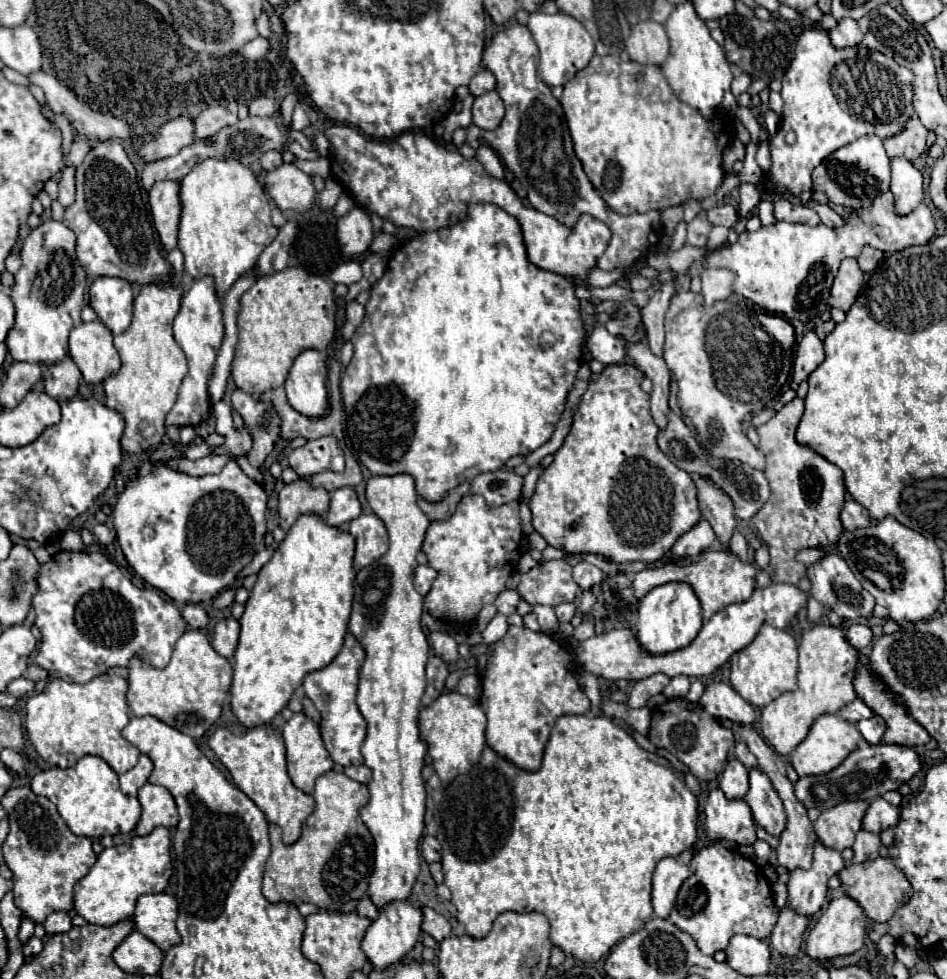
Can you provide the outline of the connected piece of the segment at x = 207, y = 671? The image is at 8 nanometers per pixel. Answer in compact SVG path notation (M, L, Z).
M188 630L182 634L166 668L156 670L140 658L132 658L128 672L130 676L126 700L132 714L156 716L158 720L188 734L190 738L200 738L220 718L222 702L232 684L230 662L210 646L206 634L200 630Z

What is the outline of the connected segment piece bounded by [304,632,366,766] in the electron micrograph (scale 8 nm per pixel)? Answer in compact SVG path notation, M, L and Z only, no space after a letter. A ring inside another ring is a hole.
M348 632L342 652L326 668L310 672L304 678L304 692L314 702L314 706L320 710L320 716L322 716L320 726L322 726L324 744L332 760L342 766L364 762L360 754L360 746L366 738L366 720L362 718L356 706L356 692L358 692L358 682L360 682L360 662L364 662L364 648L360 646L358 638L352 632Z

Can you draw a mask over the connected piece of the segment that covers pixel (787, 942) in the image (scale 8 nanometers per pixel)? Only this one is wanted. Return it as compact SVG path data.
M786 906L780 910L770 942L782 956L796 956L802 946L802 934L806 928L808 928L808 916L796 914L796 910Z

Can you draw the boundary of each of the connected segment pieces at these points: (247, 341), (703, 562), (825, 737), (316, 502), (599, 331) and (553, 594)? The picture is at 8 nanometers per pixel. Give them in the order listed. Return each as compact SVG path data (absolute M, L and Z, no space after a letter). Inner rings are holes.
M286 268L272 276L260 276L256 284L248 292L244 292L240 298L238 344L236 344L236 358L232 360L232 374L230 374L234 384L252 396L282 386L294 358L302 350L306 348L326 350L336 330L334 318L336 318L336 302L334 302L332 286L328 284L328 280L304 268Z
M704 550L696 556L684 556L684 558L676 558L668 564L664 564L662 568L656 570L642 570L634 576L634 594L640 600L646 592L650 592L652 588L666 584L666 582L686 582L694 588L700 604L702 604L702 616L704 620L712 618L716 612L724 610L730 604L738 604L738 602L746 602L752 592L756 590L756 566L752 562L742 560L740 556L736 556L730 550L720 550L720 552L712 552L712 550Z
M822 714L820 718L816 718L816 722L812 724L808 736L794 748L794 752L790 754L790 764L794 766L794 770L798 772L798 776L808 776L808 774L826 774L832 768L836 768L856 746L858 740L862 738L862 734L856 730L854 724L846 722L844 718L836 716L836 714Z
M298 478L280 490L280 526L288 530L300 514L314 512L326 516L330 506L330 492L322 486L312 486L310 478Z
M596 326L586 340L588 350L592 352L594 360L602 364L618 364L626 356L626 344L622 338L612 336L604 326Z
M566 560L542 562L522 574L518 594L528 604L562 604L576 598L576 582L572 580L572 566Z

